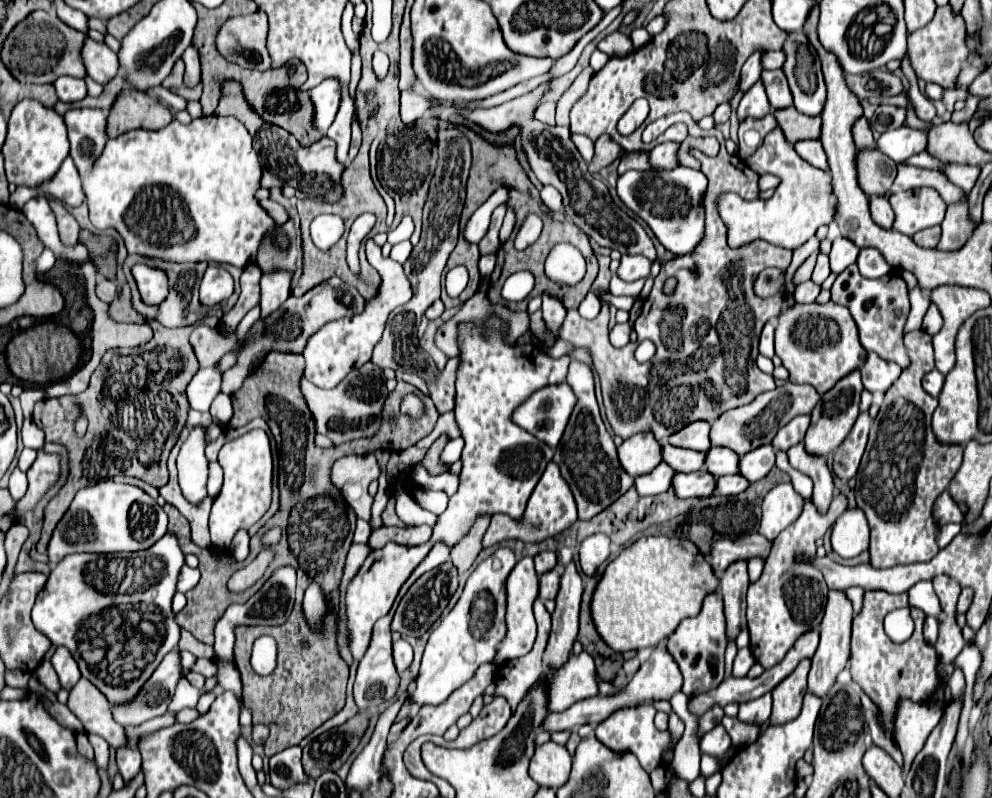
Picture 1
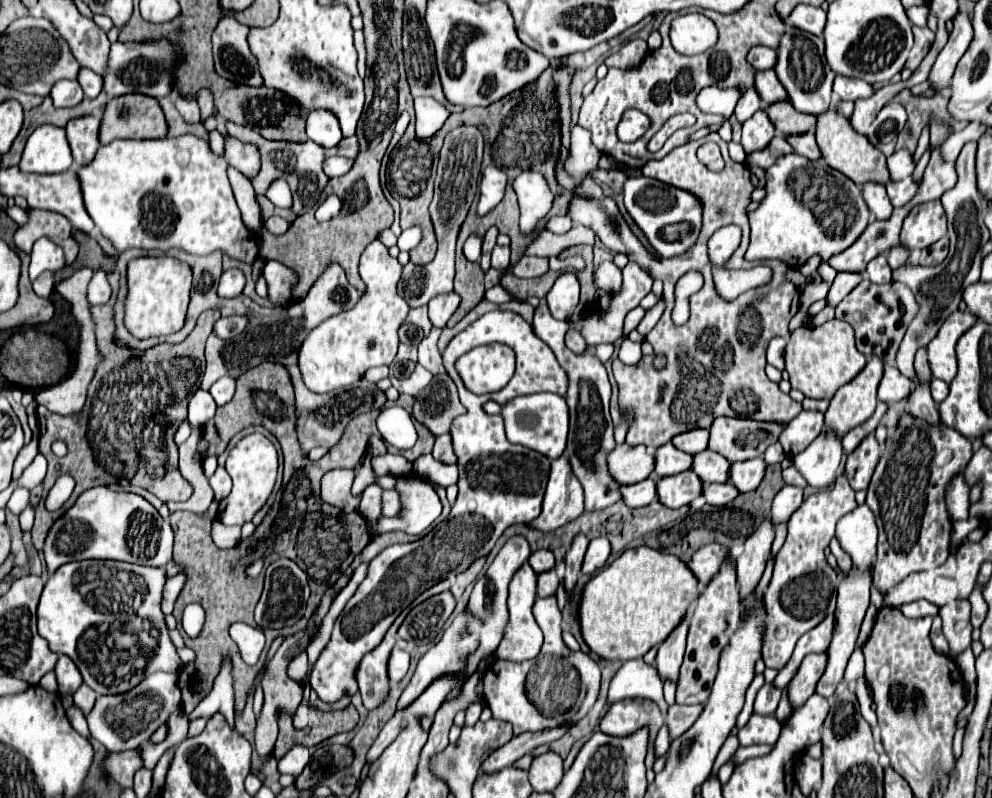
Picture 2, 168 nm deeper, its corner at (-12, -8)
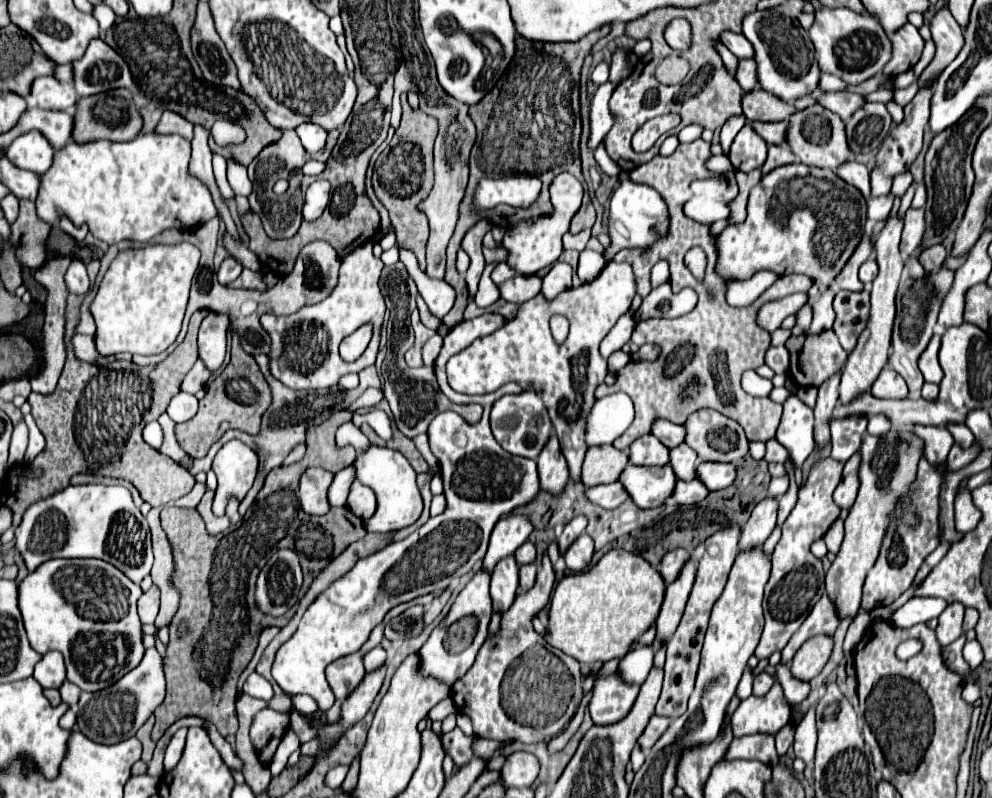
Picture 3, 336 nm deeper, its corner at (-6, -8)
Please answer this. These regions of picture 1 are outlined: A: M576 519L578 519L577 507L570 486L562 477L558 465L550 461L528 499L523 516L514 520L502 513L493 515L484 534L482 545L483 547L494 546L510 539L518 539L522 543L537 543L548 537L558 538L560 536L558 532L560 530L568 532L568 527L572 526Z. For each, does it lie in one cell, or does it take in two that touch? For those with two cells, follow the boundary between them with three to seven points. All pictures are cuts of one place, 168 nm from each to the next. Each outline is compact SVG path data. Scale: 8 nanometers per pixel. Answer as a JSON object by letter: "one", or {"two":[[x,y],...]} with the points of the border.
{"A":"one"}

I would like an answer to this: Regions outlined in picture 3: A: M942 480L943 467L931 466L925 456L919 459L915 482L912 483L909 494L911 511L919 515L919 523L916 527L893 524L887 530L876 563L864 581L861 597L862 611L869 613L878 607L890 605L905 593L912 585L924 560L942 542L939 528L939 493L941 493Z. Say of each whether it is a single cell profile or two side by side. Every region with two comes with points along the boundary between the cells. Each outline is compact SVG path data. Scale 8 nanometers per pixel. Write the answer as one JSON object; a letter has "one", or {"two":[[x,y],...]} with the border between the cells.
{"A":"one"}

